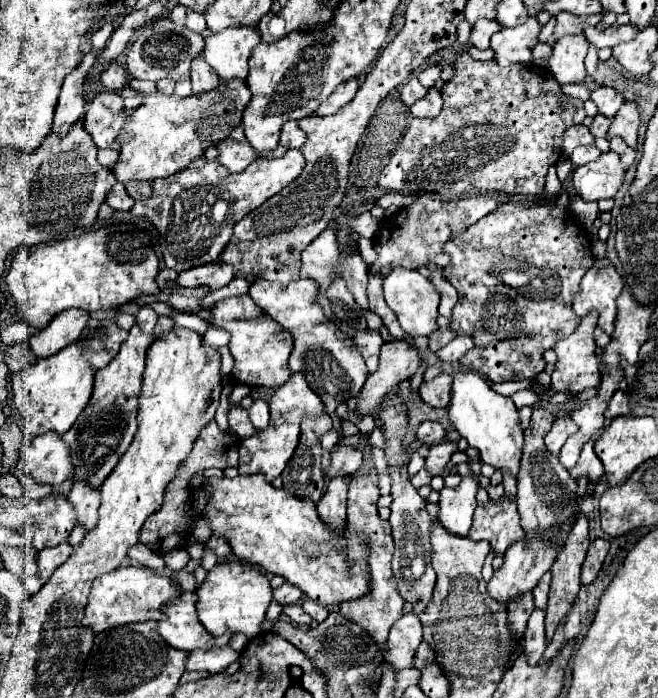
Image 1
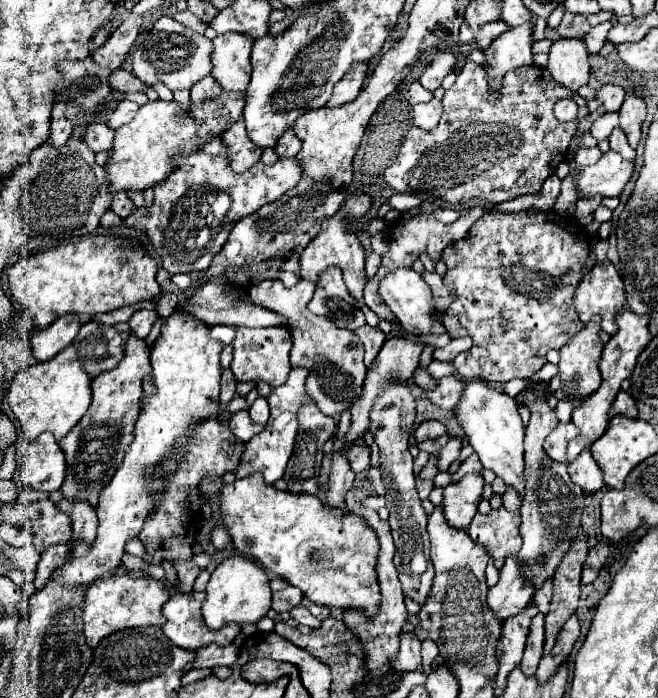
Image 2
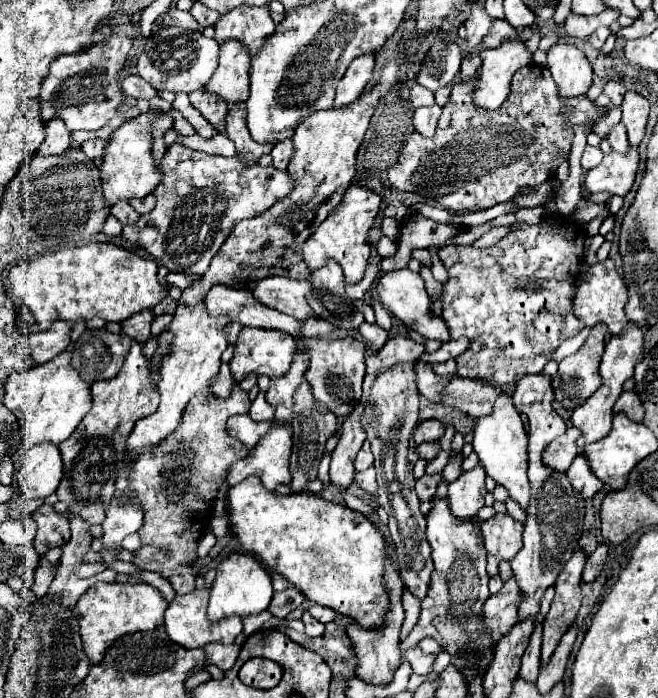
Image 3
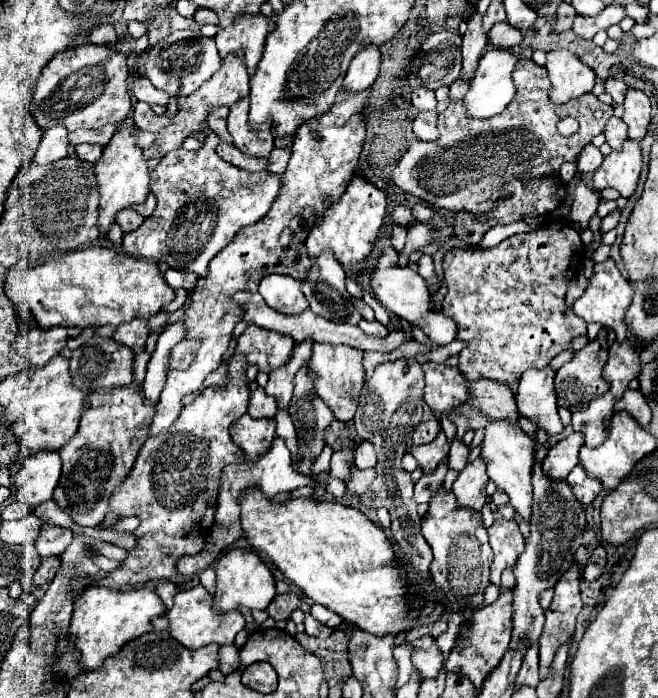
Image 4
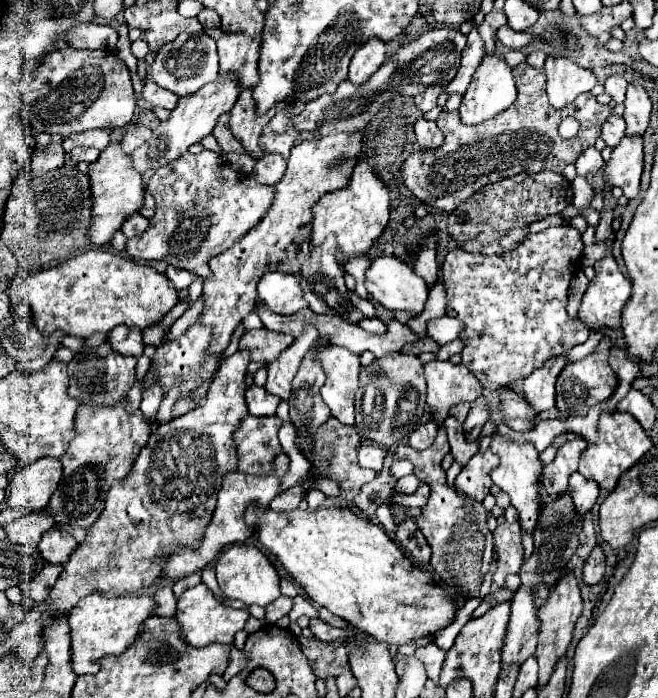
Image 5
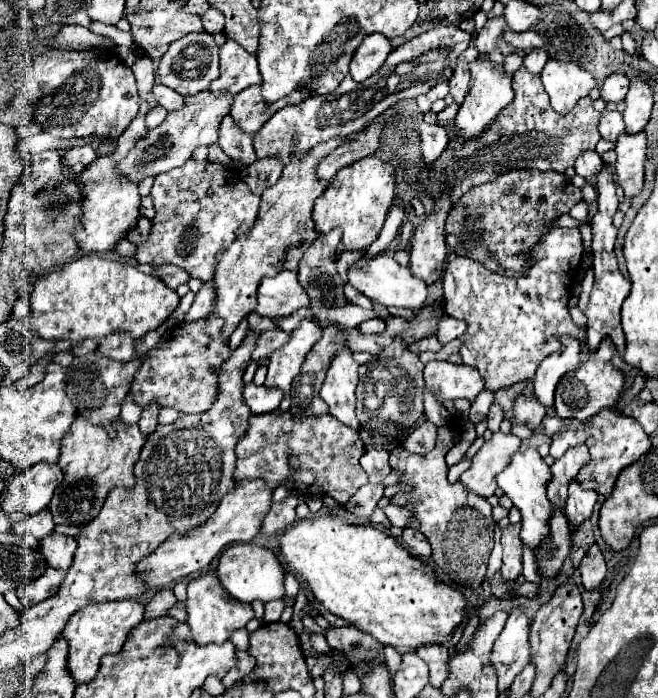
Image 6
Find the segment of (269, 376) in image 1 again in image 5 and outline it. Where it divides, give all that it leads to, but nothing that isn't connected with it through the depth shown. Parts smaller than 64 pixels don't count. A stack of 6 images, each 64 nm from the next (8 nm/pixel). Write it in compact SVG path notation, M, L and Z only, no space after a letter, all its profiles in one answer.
M258 328L258 330L246 330L244 332L244 336L240 338L240 350L248 350L250 352L250 360L260 362L262 366L268 366L292 342L294 342L294 338L288 336L288 334L280 334L280 332L272 332L272 330L266 330L266 328Z

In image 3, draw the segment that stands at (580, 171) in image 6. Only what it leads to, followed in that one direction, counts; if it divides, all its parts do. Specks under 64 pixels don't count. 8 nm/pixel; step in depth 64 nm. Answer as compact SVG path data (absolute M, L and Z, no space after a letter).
M586 146L586 150L584 150L584 154L582 154L582 168L584 170L590 170L590 168L594 168L594 166L598 166L600 162L602 162L602 158L604 158L604 154L602 154L602 150L600 148L592 148L592 146Z

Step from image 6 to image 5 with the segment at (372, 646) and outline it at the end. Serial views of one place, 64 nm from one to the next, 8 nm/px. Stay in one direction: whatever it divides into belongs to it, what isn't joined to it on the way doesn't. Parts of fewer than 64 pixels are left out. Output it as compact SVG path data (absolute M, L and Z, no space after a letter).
M316 618L310 620L310 626L308 626L308 628L310 628L310 632L312 632L316 638L320 638L320 640L328 640L328 642L332 642L332 640L336 640L336 638L346 640L346 638L354 636L354 632L340 630L340 628L332 628L332 626L328 626L326 622L316 620Z

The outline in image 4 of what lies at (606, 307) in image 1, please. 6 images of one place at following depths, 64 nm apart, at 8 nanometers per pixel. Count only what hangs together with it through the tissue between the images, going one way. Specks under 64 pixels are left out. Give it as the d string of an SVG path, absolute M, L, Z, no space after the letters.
M606 260L600 264L594 264L594 274L588 280L588 286L584 290L584 294L574 302L574 314L580 316L586 322L598 322L610 330L616 332L616 340L624 342L628 336L628 326L624 322L624 314L628 304L632 302L632 288L630 282L626 278L622 278L622 274L618 272L614 260Z

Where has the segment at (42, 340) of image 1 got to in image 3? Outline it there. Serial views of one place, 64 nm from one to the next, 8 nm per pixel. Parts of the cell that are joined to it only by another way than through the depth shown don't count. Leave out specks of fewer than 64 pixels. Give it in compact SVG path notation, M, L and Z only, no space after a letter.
M66 320L54 322L52 328L44 332L32 330L28 334L28 346L36 364L44 364L52 360L54 356L58 356L58 352L64 352L72 342L70 336L72 336L72 324Z

